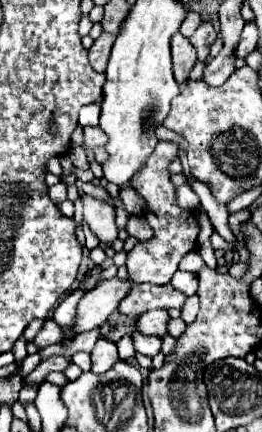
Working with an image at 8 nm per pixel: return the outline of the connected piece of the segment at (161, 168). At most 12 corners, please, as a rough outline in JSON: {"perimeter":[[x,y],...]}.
{"perimeter":[[160,141],[130,179],[146,201],[152,241],[128,253],[128,279],[170,283],[200,233],[192,209],[176,203]]}

